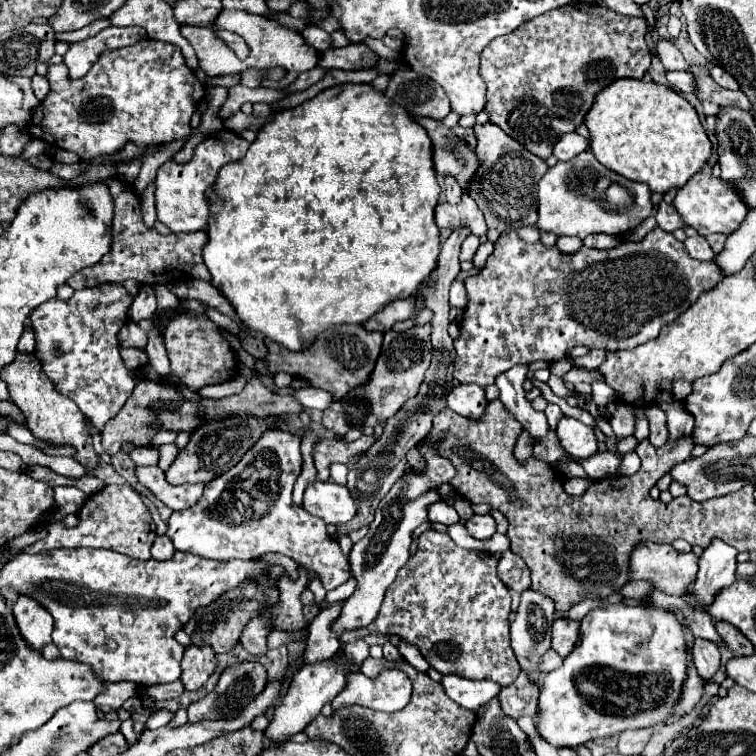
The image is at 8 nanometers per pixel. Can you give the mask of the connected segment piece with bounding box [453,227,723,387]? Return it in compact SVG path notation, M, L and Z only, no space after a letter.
M655 227L651 229L641 241L621 241L615 249L605 249L605 251L599 251L599 249L587 249L587 247L581 247L579 253L573 253L573 255L565 255L565 253L559 253L557 245L547 249L541 241L537 243L527 243L523 241L521 237L517 237L517 231L515 229L505 229L501 233L501 237L495 241L495 251L493 255L487 259L485 267L475 275L475 277L467 277L465 279L465 289L467 289L467 307L463 309L463 319L459 321L459 337L453 341L453 347L455 347L455 379L459 379L461 383L477 383L479 387L487 387L495 381L495 377L507 369L511 369L513 365L529 365L533 361L547 361L547 363L555 363L555 361L561 361L567 357L569 349L577 347L577 345L585 345L589 349L605 349L605 351L617 351L617 349L633 349L653 337L659 335L659 327L675 321L685 309L689 309L699 293L703 291L709 291L711 287L715 287L719 281L723 279L719 267L713 263L713 261L695 261L689 257L689 253L685 253L685 245L681 241L677 241L671 233Z

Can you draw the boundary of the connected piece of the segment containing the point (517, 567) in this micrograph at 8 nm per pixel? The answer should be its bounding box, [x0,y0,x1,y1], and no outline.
[499,549,531,593]

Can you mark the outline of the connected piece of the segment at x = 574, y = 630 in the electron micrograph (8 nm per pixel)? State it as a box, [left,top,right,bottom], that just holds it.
[551,619,579,657]

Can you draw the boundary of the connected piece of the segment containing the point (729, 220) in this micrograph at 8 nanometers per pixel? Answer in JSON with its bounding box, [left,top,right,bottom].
[673,169,749,235]

